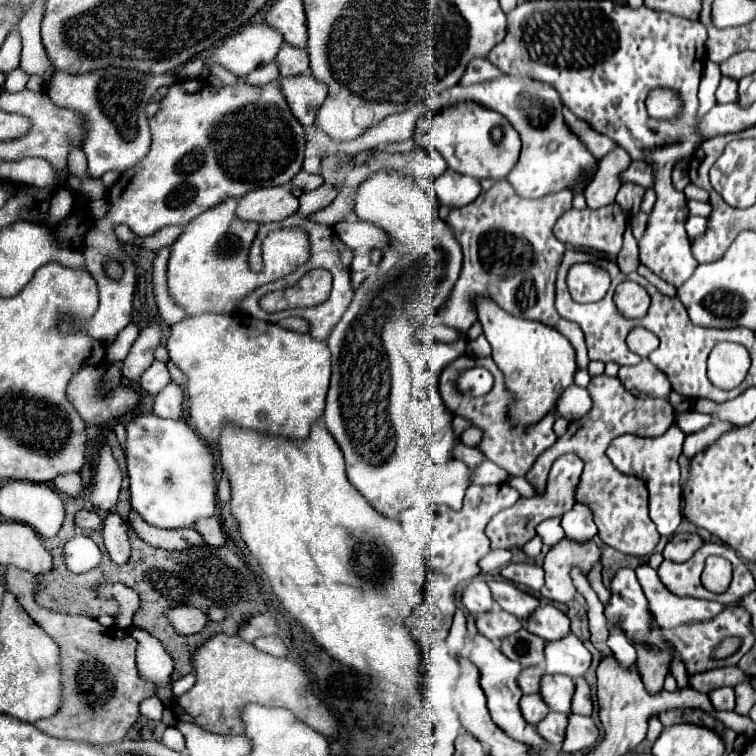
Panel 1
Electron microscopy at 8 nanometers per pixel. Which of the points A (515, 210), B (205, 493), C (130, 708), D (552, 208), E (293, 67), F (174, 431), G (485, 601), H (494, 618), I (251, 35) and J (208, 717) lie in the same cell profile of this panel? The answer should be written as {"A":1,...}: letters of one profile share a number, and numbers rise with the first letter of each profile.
{"A":1,"B":2,"C":3,"D":1,"E":4,"F":2,"G":5,"H":6,"I":7,"J":8}

